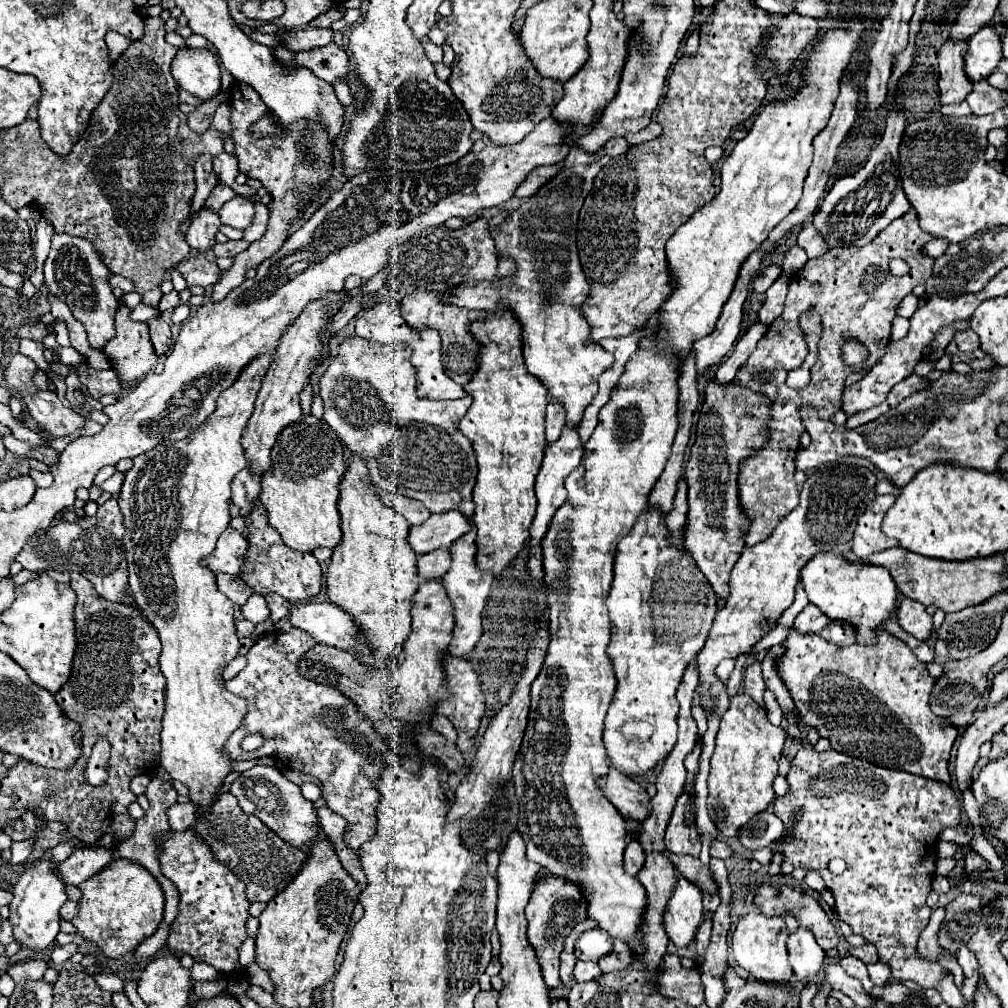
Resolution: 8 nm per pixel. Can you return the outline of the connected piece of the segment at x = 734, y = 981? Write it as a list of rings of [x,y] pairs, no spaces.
[[[731,966],[725,970],[725,974],[723,974],[723,984],[729,988],[729,990],[733,990],[733,988],[743,988],[745,984],[747,984],[747,980],[745,978],[741,978]]]

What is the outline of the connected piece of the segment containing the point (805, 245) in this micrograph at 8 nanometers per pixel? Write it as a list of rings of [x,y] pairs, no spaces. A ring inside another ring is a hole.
[[[807,224],[799,232],[797,246],[801,246],[807,252],[808,259],[817,258],[817,256],[821,256],[821,254],[825,254],[829,250],[829,246],[825,244],[825,240],[821,238],[821,234],[815,230],[813,224]]]

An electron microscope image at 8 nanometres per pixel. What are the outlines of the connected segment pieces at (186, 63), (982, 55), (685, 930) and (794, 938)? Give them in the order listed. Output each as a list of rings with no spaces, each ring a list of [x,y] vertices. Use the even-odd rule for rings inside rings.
[[[179,48],[171,64],[171,74],[181,88],[201,102],[215,98],[221,90],[221,68],[209,50]]]
[[[987,26],[969,38],[969,50],[965,54],[965,74],[969,80],[985,80],[1001,60],[999,36]]]
[[[677,876],[677,888],[673,888],[673,896],[665,908],[663,924],[669,940],[679,948],[687,946],[695,938],[703,914],[701,898],[703,896],[695,884]]]
[[[799,928],[795,934],[789,936],[787,950],[789,950],[789,962],[793,966],[793,972],[801,982],[809,982],[825,966],[827,956],[823,948],[815,944],[815,938],[807,928]]]

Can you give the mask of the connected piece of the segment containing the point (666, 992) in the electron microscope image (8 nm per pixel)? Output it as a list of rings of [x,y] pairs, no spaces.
[[[667,954],[663,958],[663,972],[659,974],[657,992],[667,998],[683,1000],[691,1006],[699,1006],[705,1002],[699,970],[683,968],[679,956],[675,956],[675,954]]]

